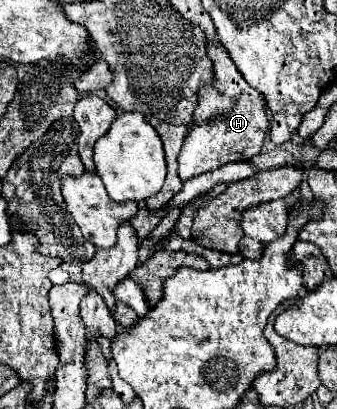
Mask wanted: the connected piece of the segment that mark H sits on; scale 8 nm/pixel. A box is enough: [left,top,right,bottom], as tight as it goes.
[178,40,268,180]

